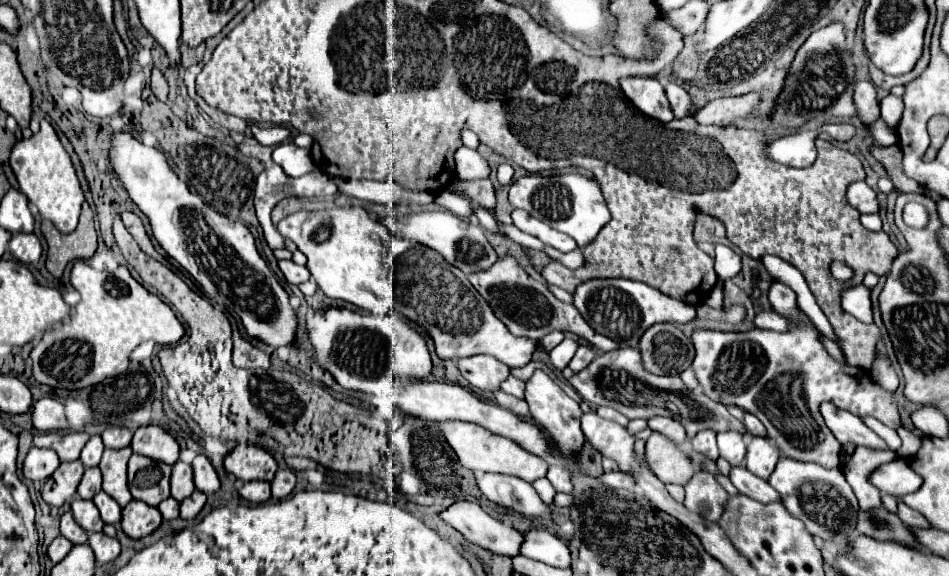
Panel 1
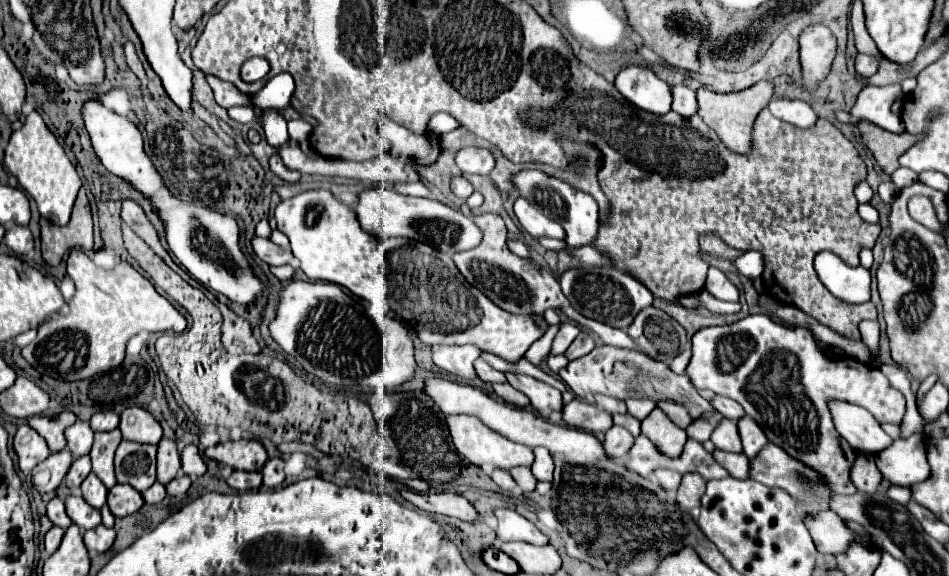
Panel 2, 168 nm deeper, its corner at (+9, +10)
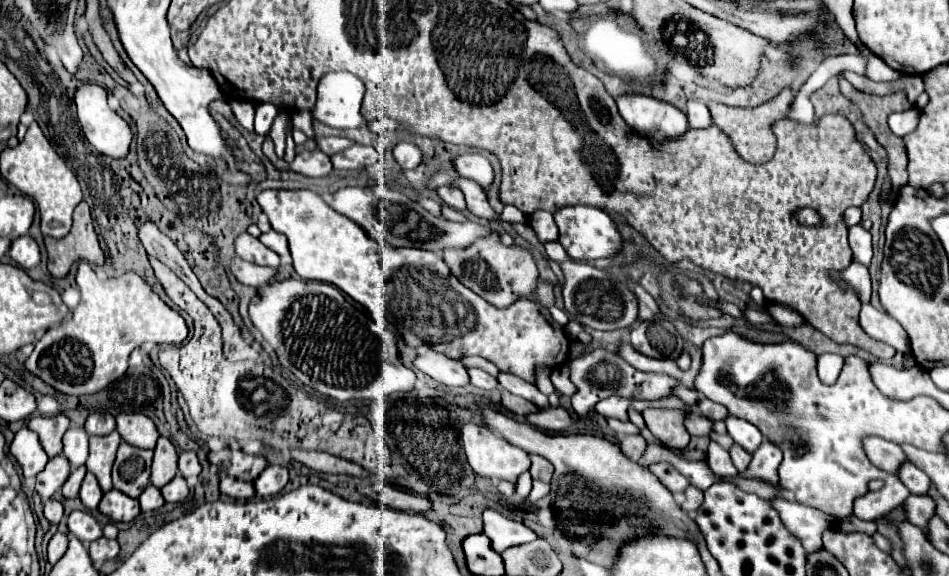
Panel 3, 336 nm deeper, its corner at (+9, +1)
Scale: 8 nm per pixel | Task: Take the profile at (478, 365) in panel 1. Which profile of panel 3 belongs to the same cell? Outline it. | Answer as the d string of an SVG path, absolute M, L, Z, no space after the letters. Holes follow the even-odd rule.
M425 351L415 359L415 367L425 375L433 377L435 381L451 387L461 387L469 383L467 369L461 361L449 359L437 351Z

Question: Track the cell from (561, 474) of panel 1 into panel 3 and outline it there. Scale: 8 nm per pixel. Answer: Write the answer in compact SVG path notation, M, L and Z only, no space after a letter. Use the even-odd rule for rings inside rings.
M531 455L531 469L529 469L531 477L543 483L551 483L551 475L553 475L553 465L543 459L541 455Z

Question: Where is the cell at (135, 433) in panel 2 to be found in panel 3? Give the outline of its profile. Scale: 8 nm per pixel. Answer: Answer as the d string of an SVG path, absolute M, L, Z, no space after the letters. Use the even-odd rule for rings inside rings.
M141 413L117 415L117 431L125 443L139 449L155 449L159 439L153 421Z

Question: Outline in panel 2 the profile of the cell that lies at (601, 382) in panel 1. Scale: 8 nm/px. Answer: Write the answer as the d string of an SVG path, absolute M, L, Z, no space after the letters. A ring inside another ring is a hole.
M597 346L587 356L571 360L559 372L559 376L579 398L599 394L601 382L611 382L609 396L615 396L621 400L627 400L627 398L649 398L653 402L669 400L675 404L683 404L693 418L699 418L703 412L713 410L713 406L697 394L689 376L675 374L665 362L651 360L647 354L637 352L637 350L625 350L625 348L615 348L615 346Z

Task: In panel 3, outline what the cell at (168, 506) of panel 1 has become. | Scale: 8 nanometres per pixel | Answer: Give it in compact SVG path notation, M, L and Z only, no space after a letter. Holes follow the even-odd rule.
M149 485L149 487L141 493L139 503L141 503L141 511L155 511L155 509L159 509L159 507L165 503L165 499L163 499L163 495L161 495L161 491L159 491L157 487Z

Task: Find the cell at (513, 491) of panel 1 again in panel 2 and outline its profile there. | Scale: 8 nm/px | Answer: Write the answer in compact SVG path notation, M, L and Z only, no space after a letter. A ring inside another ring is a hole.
M493 470L493 474L491 474L491 478L493 478L493 482L501 488L501 490L507 490L507 492L511 492L513 488L515 488L515 480L513 480L513 476L507 472L507 470Z

